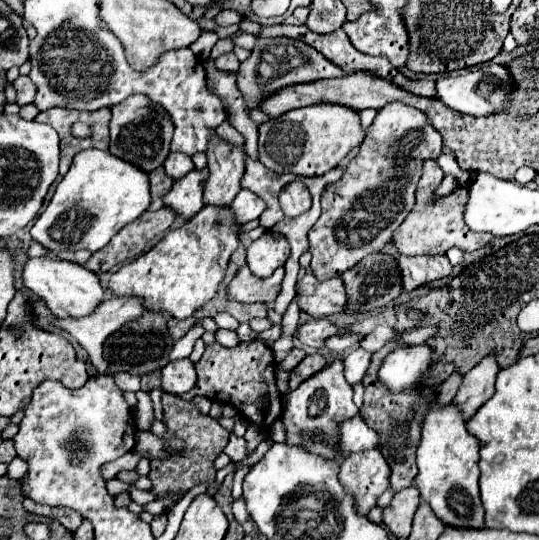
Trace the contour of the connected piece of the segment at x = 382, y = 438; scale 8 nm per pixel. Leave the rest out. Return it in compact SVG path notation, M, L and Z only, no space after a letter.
M389 342L371 356L369 370L363 376L365 396L363 396L363 410L361 410L363 414L361 416L365 418L367 426L373 428L379 434L379 448L385 450L385 456L387 456L389 466L391 466L391 490L399 492L399 490L411 486L413 478L417 476L415 450L417 450L417 444L419 444L419 438L421 438L421 420L423 420L425 400L423 400L423 394L419 390L407 390L405 394L395 394L393 396L377 380L377 370L379 370L379 364L381 364L383 356L395 346L399 346L399 344Z

